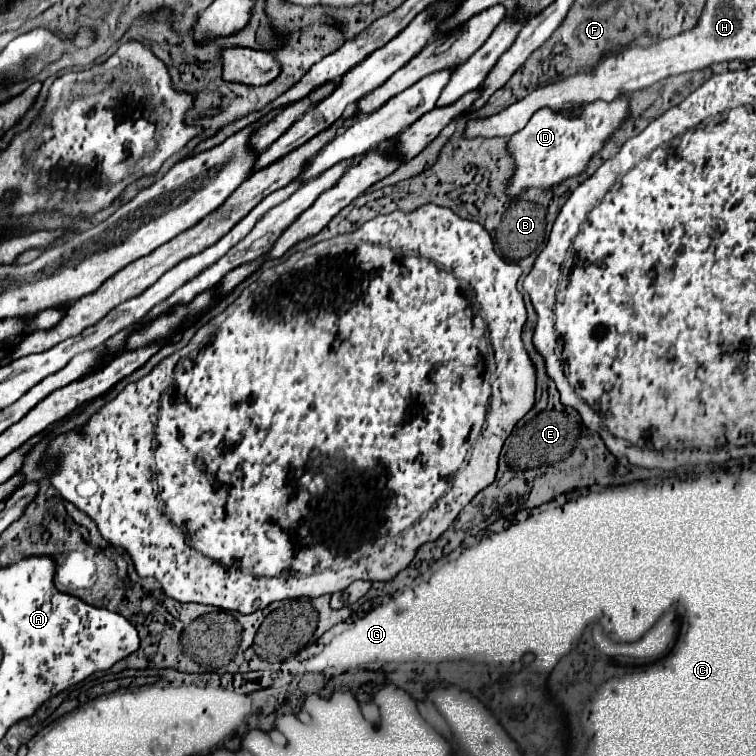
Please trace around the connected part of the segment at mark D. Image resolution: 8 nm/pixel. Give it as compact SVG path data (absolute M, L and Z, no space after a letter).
M618 95L612 103L594 101L584 109L578 109L578 115L552 113L550 109L536 111L528 125L510 137L508 149L514 157L516 171L510 179L507 195L514 199L530 188L548 190L556 186L556 183L578 175L588 165L590 157L602 149L604 141L626 119L626 111L628 95Z

